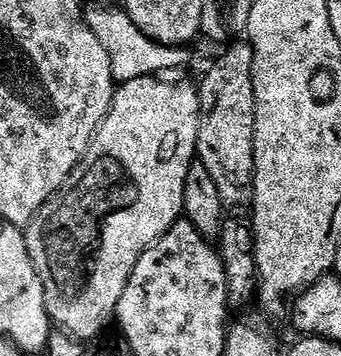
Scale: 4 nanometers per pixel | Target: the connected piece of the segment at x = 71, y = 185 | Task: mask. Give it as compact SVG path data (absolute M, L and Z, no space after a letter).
M159 76L139 77L123 82L113 92L110 111L105 115L102 124L96 128L96 134L92 136L92 141L84 152L84 158L76 164L64 186L36 212L36 218L26 227L28 254L38 271L38 279L42 279L48 320L57 330L70 333L77 339L85 339L84 337L96 339L103 334L100 332L103 331L104 324L113 320L118 307L118 299L122 299L122 291L126 291L126 283L134 271L134 263L138 263L141 255L152 248L159 237L166 235L166 231L170 231L170 227L175 221L181 220L184 212L186 175L192 166L192 162L197 160L196 144L198 143L199 126L200 94L195 84L171 85L168 79L161 79Z

